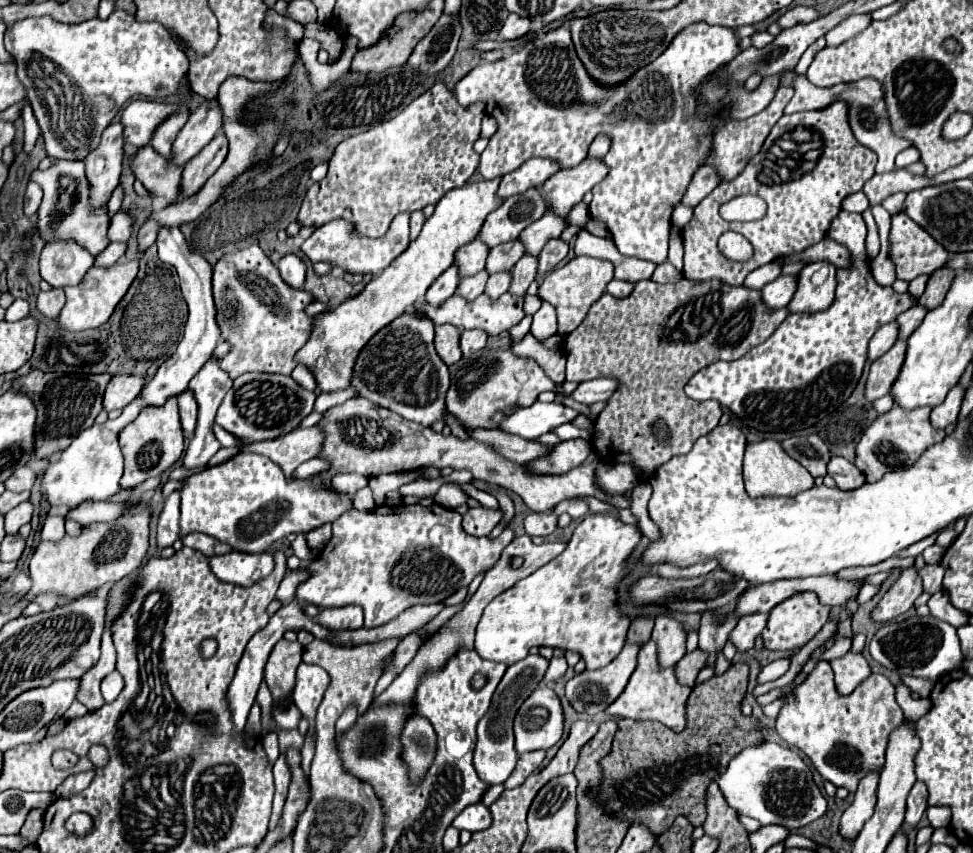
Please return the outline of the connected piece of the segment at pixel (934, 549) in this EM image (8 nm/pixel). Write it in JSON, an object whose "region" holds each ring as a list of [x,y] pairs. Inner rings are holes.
{"region":[[[936,543],[933,544],[932,546],[926,548],[922,552],[923,559],[926,564],[939,564],[941,561],[943,555],[945,553],[945,549],[938,546]]]}

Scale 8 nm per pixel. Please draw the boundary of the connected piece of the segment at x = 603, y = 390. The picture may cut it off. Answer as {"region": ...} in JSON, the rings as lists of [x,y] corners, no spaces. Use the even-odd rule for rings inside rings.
{"region":[[[592,379],[592,381],[584,381],[578,385],[578,389],[570,395],[572,399],[592,405],[596,401],[608,401],[608,395],[612,395],[618,389],[618,381],[616,379]]]}

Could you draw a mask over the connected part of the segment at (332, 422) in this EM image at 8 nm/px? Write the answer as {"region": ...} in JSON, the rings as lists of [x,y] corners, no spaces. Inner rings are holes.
{"region":[[[354,397],[354,399],[348,399],[344,405],[336,405],[328,409],[324,413],[324,419],[320,421],[320,427],[324,427],[324,433],[328,435],[320,457],[332,463],[332,469],[328,473],[320,473],[320,477],[322,475],[332,477],[344,471],[352,471],[364,477],[376,477],[380,473],[416,471],[416,469],[434,465],[434,467],[468,469],[474,473],[476,479],[484,479],[502,489],[518,493],[532,511],[540,511],[540,513],[554,509],[560,501],[570,497],[596,497],[608,505],[614,505],[616,509],[628,509],[632,503],[630,495],[608,495],[596,485],[594,477],[596,477],[596,467],[600,463],[600,457],[596,455],[596,451],[588,455],[584,465],[578,465],[564,475],[538,475],[538,473],[530,473],[524,465],[512,463],[502,455],[494,453],[494,449],[486,443],[480,443],[476,439],[462,441],[454,435],[444,437],[442,433],[436,433],[430,427],[412,423],[388,409],[376,407],[372,401],[364,397]]]}

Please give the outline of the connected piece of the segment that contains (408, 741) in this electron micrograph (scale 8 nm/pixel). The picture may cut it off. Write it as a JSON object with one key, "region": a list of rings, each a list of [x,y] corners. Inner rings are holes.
{"region":[[[424,717],[408,719],[402,731],[402,747],[402,757],[410,767],[410,777],[414,781],[420,781],[432,765],[436,751],[436,735],[432,725]]]}

